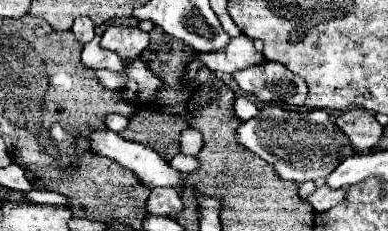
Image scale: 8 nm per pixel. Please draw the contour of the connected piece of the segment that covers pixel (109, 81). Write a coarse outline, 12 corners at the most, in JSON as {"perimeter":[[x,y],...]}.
{"perimeter":[[113,71],[99,79],[107,89],[121,89],[125,79]]}

